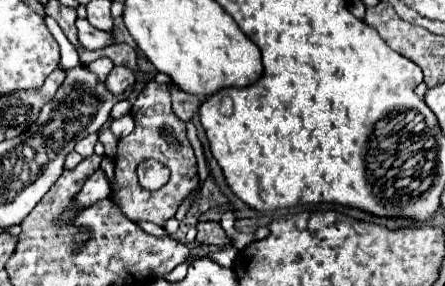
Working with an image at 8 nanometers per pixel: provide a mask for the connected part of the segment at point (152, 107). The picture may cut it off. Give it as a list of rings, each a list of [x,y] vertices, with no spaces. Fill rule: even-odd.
[[[152,90],[152,93],[140,93],[138,99],[134,101],[134,107],[132,107],[132,117],[136,121],[136,129],[128,135],[128,137],[122,137],[120,143],[118,143],[118,153],[116,153],[116,165],[114,165],[114,191],[112,191],[112,199],[116,201],[116,205],[122,209],[122,213],[126,217],[130,217],[132,221],[150,221],[150,223],[156,223],[156,225],[164,225],[166,219],[174,217],[180,201],[184,197],[190,195],[190,191],[198,185],[198,173],[196,173],[196,155],[194,155],[194,149],[190,145],[190,141],[186,139],[186,127],[184,127],[184,121],[176,117],[176,113],[172,111],[170,107],[170,90]],[[146,159],[156,159],[160,163],[164,163],[168,169],[170,169],[170,181],[166,187],[162,187],[160,191],[144,191],[140,185],[138,185],[138,179],[136,179],[136,167],[138,163],[146,161]]]

